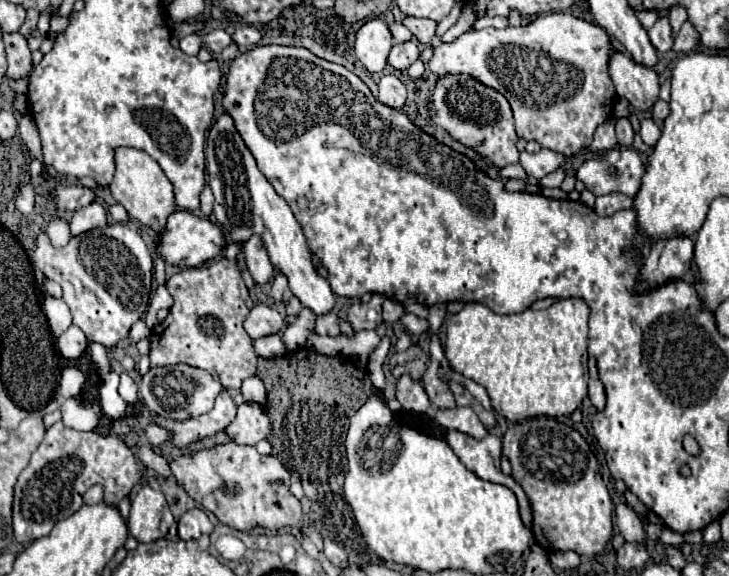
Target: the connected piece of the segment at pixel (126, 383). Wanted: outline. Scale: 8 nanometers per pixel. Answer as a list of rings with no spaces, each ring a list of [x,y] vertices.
[[[122,372],[120,374],[120,396],[126,400],[126,402],[136,402],[136,394],[138,394],[138,386],[136,382],[132,380],[132,376],[128,372]]]

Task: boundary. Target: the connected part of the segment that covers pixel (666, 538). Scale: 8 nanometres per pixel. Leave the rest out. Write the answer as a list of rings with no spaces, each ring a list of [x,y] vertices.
[[[665,526],[662,529],[662,542],[665,545],[669,546],[679,546],[684,542],[684,538],[682,534],[679,534],[677,532],[674,532],[673,530],[670,530],[669,528],[666,528]]]

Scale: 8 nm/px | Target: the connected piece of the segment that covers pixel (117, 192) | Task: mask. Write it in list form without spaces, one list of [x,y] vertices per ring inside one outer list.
[[[118,148],[114,150],[116,172],[110,182],[110,192],[118,204],[122,204],[130,218],[138,220],[142,226],[152,228],[154,232],[162,232],[166,226],[166,218],[174,212],[174,190],[162,168],[150,154],[136,148]]]

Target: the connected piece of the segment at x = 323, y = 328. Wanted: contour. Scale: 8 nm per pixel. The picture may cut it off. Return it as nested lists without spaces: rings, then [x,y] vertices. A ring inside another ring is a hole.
[[[328,312],[324,316],[316,318],[316,334],[320,336],[338,336],[340,334],[340,326],[338,326],[338,316]]]

